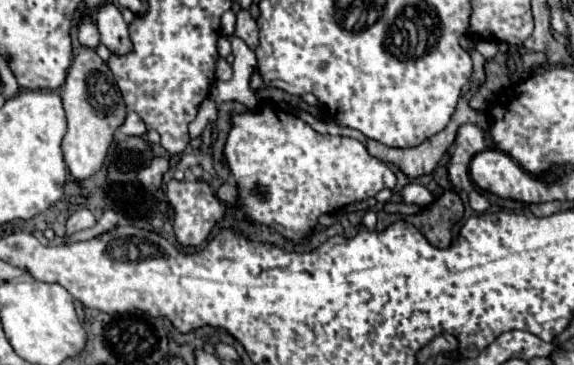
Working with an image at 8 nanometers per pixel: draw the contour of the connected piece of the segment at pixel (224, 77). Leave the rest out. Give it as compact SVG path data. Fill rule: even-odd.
M221 57L221 59L219 59L219 63L216 63L216 79L219 79L219 81L229 81L229 79L231 79L231 75L233 75L231 65Z

